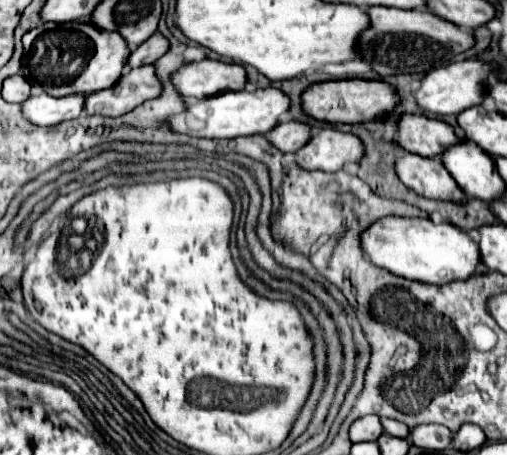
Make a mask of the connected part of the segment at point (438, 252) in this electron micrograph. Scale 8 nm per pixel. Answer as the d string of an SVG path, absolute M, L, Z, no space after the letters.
M381 218L361 236L361 244L375 266L383 266L397 276L427 284L467 280L481 264L479 244L465 230L453 224L435 224L425 218Z

